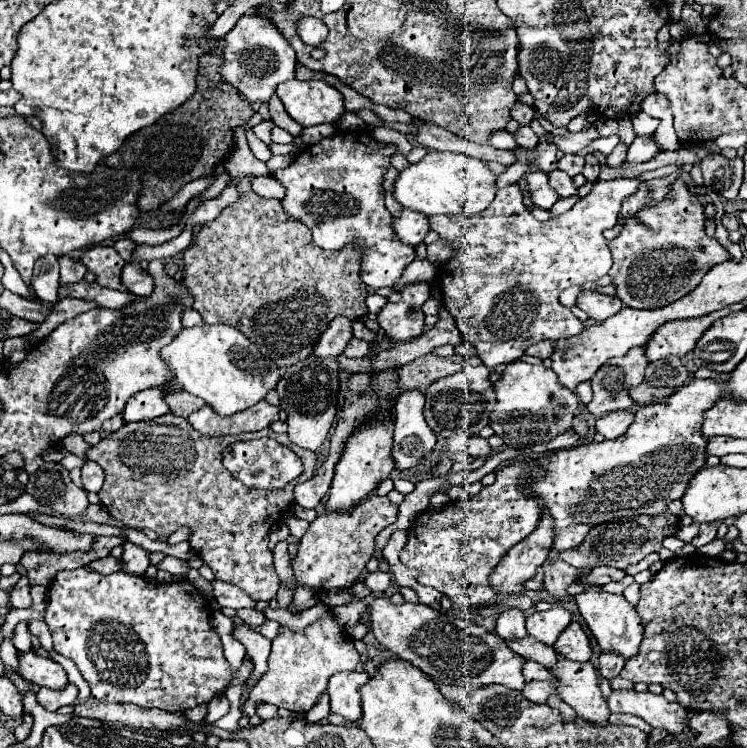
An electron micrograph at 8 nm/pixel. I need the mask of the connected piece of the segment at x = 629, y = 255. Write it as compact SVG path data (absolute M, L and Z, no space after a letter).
M675 180L671 198L643 208L635 218L623 224L617 238L609 242L613 266L609 276L613 280L617 298L635 310L655 310L687 296L699 286L703 276L715 264L731 258L731 254L705 234L705 212L697 196L689 194L683 180Z

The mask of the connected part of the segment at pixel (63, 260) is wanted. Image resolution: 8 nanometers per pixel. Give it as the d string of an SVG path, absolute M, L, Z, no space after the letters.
M59 256L59 266L61 266L61 284L71 284L71 282L81 282L87 268L71 256Z

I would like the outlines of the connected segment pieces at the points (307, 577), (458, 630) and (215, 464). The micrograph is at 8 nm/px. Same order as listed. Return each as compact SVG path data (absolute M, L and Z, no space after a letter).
M371 494L349 512L319 514L309 524L309 530L299 542L299 552L291 562L297 584L305 584L319 594L333 588L353 586L355 578L365 570L365 564L369 562L375 550L377 534L395 520L397 520L397 504L393 504L389 496L377 494Z
M377 598L371 604L367 618L379 644L383 644L395 656L421 668L423 674L441 684L471 688L503 684L511 690L523 690L525 682L521 668L525 660L509 650L497 634L487 632L475 622L435 612L427 604L405 602L395 606L387 598Z
M167 414L167 416L155 418L155 420L123 424L119 430L115 430L107 438L103 438L99 444L91 446L87 450L87 460L97 462L107 474L105 488L99 490L99 498L101 498L101 504L105 506L105 510L115 520L121 520L123 524L127 524L131 528L149 528L149 530L157 532L159 536L171 536L175 530L179 530L183 526L191 528L193 534L189 538L189 544L197 552L197 556L213 570L215 580L239 586L253 600L271 600L277 596L279 578L273 568L273 554L267 548L269 528L279 524L283 518L283 510L287 510L291 506L295 484L307 482L315 474L317 456L315 456L315 452L303 450L293 444L293 452L305 464L305 472L297 480L293 480L289 486L277 488L277 490L247 488L245 484L235 480L233 474L221 464L223 448L227 444L243 440L243 438L261 438L261 436L269 436L281 444L289 444L287 434L275 434L273 430L259 430L259 432L227 436L227 438L203 438L201 434L195 434L193 426L185 418Z

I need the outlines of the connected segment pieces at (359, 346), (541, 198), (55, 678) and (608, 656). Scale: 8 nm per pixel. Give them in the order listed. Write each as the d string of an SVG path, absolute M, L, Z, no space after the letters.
M353 338L345 348L347 358L363 358L365 354L369 354L369 344L363 340L357 340L357 338Z
M529 172L525 176L527 184L529 184L529 192L531 192L531 200L537 208L543 210L551 210L551 206L559 200L559 194L555 194L555 190L551 190L549 182L547 182L547 174L545 172Z
M25 652L19 656L19 674L25 680L51 690L63 690L63 686L69 684L67 672L57 662L49 658L41 658L33 652Z
M603 652L599 656L599 674L605 680L615 678L623 666L625 666L625 658L619 652Z

